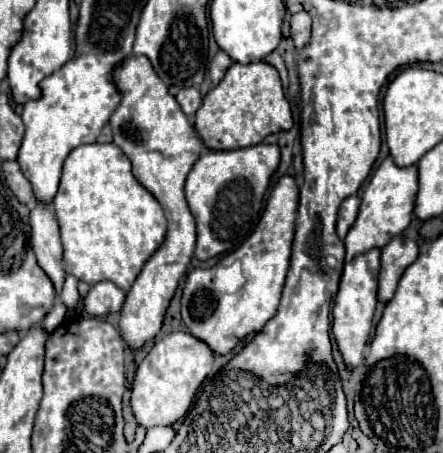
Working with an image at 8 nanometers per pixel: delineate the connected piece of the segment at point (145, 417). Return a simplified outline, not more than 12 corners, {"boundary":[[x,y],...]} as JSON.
{"boundary":[[190,332],[154,342],[140,362],[138,424],[176,424],[214,354]]}

